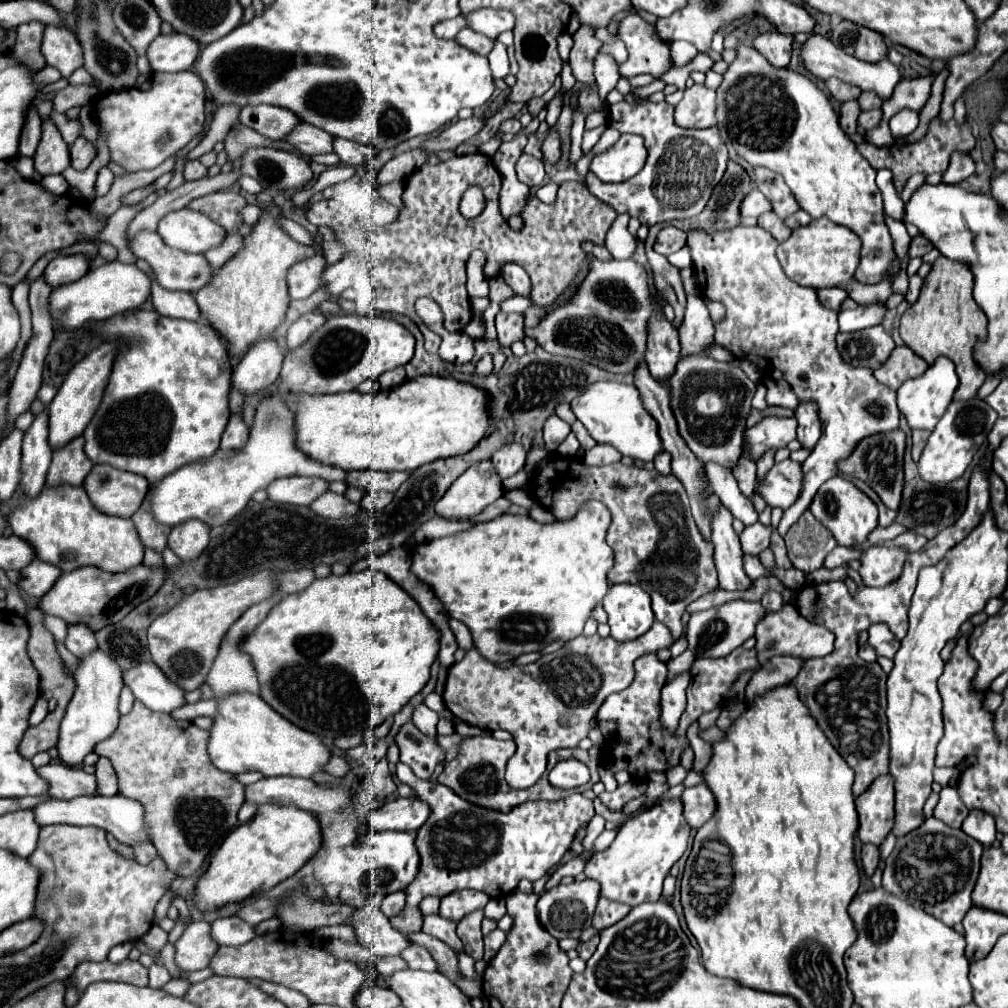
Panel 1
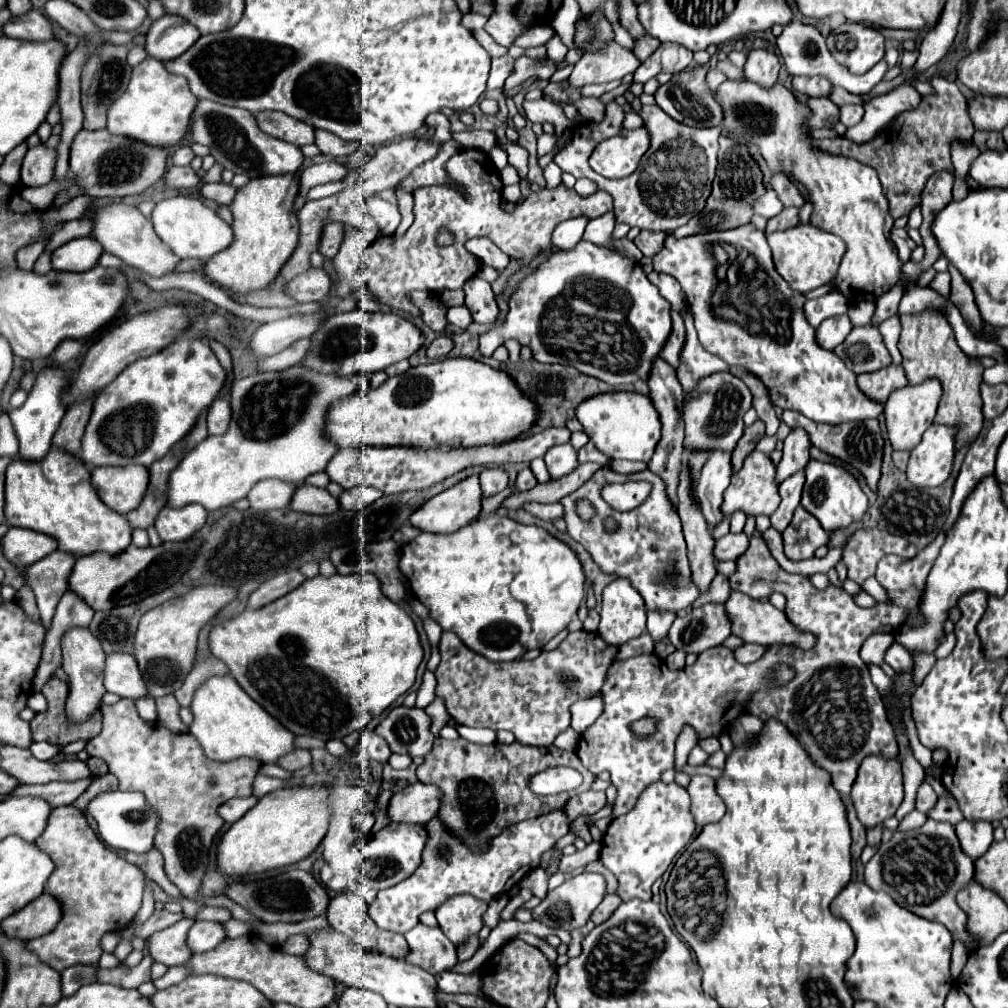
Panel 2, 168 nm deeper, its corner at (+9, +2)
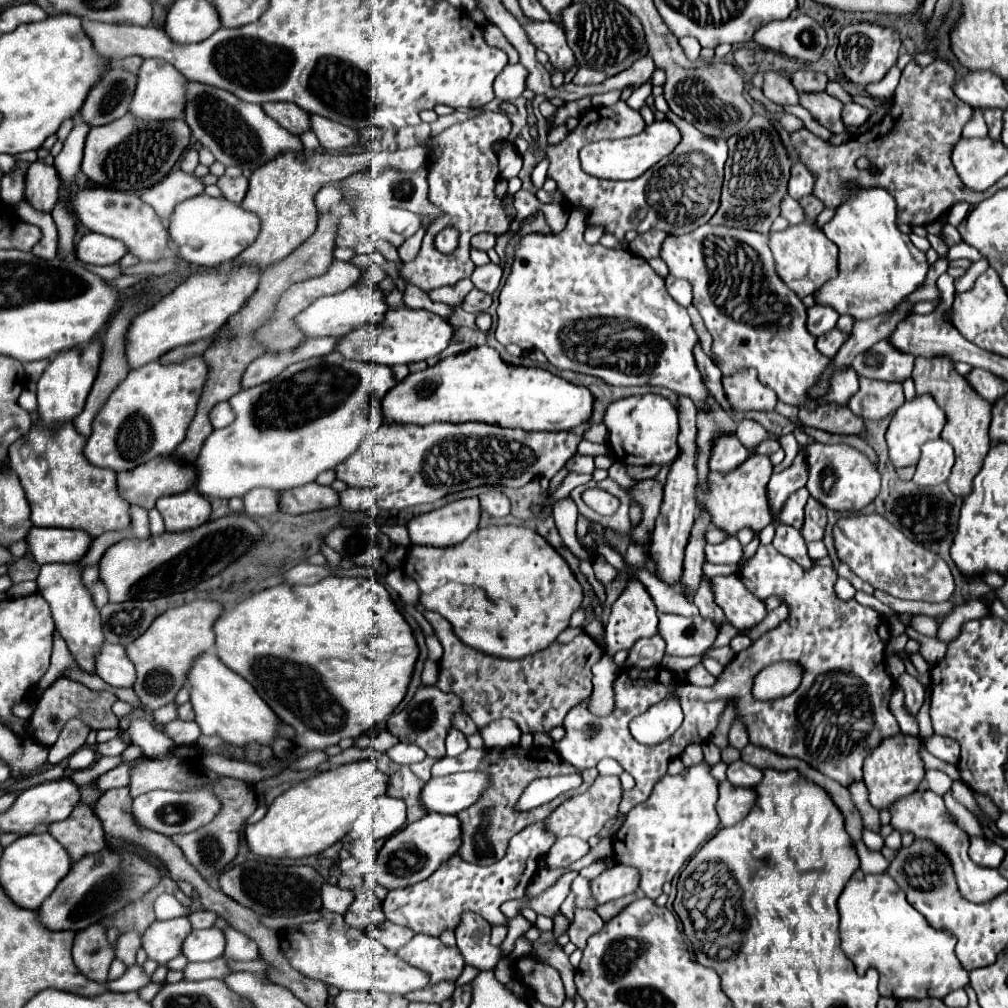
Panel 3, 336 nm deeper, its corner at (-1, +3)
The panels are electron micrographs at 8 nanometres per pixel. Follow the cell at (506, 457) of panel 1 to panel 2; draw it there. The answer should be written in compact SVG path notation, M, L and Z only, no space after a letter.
M492 468L492 470L484 470L480 474L480 486L484 496L492 496L500 490L504 490L508 486L508 474L502 468Z

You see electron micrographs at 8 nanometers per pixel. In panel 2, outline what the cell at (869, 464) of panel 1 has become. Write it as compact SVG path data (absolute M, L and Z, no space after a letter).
M784 410L782 420L790 428L802 426L810 434L810 440L818 450L854 466L866 478L870 490L876 492L876 486L878 486L878 480L880 480L882 456L884 456L884 436L882 436L882 430L880 430L880 422L876 418L874 420L858 420L858 422L844 422L844 424L838 424L838 426L828 426L828 424L812 422L808 418L804 418L800 412Z

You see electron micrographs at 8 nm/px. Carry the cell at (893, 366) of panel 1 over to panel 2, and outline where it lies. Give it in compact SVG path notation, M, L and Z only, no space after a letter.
M890 364L884 370L876 370L876 372L858 376L860 390L876 402L886 402L892 390L898 390L906 384L908 380L906 380L902 364Z

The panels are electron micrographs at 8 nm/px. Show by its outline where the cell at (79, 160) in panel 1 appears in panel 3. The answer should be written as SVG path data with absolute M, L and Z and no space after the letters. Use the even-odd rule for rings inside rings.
M132 113L118 121L102 127L92 127L86 137L82 171L94 183L118 189L118 191L140 191L158 185L172 167L178 163L190 143L190 127L184 119L174 121L138 121ZM146 163L146 173L144 173Z

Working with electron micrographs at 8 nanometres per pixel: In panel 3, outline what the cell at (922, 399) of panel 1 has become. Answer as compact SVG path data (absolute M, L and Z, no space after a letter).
M922 395L916 397L912 401L906 401L894 415L890 421L890 427L886 431L886 443L888 443L888 457L892 461L892 465L896 469L900 467L910 467L918 463L920 457L920 447L928 441L940 439L942 427L944 427L944 411L934 403L934 399L930 395Z

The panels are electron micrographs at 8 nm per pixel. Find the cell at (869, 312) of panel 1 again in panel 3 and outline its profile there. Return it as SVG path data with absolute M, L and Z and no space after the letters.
M832 329L830 333L818 337L816 341L816 349L824 355L824 357L834 357L834 353L838 353L838 349L842 347L842 343L846 341L846 333L838 331L838 329Z

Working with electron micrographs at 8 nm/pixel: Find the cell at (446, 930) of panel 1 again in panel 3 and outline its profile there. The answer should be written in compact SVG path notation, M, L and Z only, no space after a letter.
M414 935L396 955L408 965L416 965L418 969L430 973L428 987L442 981L456 981L464 969L458 947L446 947L440 939L428 935Z

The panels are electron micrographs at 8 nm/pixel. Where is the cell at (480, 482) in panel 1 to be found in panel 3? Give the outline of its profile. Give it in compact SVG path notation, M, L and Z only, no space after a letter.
M476 497L448 503L408 521L410 545L452 547L478 529L480 503Z

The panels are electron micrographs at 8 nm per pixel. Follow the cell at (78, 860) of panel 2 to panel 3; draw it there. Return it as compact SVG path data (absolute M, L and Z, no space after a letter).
M80 803L68 819L52 823L50 835L66 847L72 861L78 861L88 853L98 853L106 849L102 823L84 803Z

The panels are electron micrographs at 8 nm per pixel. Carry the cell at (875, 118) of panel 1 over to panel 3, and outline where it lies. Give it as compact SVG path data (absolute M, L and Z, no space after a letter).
M858 103L844 105L844 109L842 109L842 121L844 121L844 125L856 125L856 127L860 127L860 125L864 125L868 121L868 117L870 117L870 111L866 107L858 105Z

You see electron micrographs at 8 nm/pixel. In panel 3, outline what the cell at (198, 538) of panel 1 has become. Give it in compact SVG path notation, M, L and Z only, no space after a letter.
M196 491L160 497L156 501L156 509L160 511L168 531L194 529L210 517L210 503Z

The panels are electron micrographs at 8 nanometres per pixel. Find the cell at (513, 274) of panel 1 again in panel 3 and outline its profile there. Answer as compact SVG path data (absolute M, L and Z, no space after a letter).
M478 233L472 237L472 247L476 249L482 249L482 251L488 251L492 249L496 243L496 237L492 233Z

